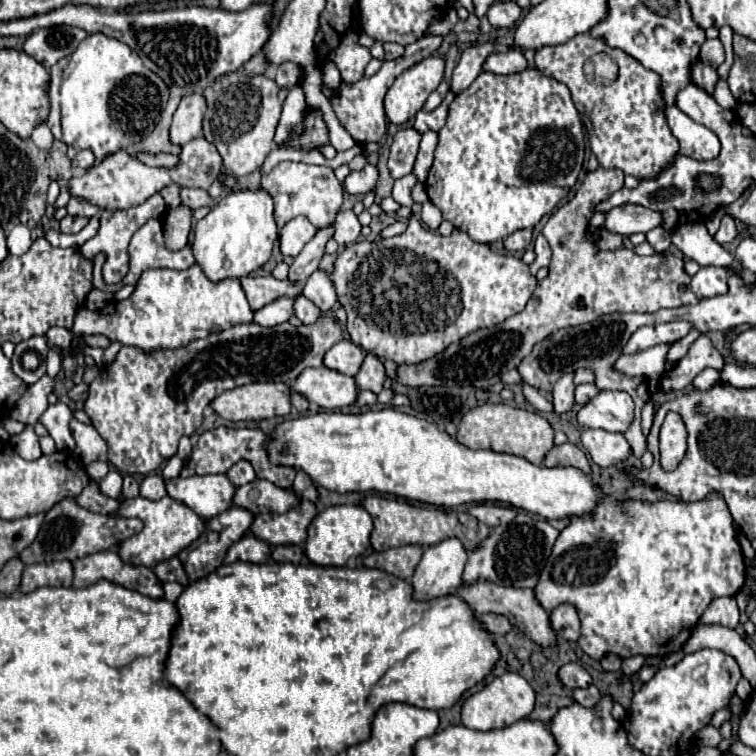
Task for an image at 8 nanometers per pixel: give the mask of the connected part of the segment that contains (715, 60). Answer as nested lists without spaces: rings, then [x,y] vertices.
[[[706,39],[700,51],[700,59],[704,63],[710,63],[712,67],[718,67],[724,61],[724,47],[720,39]]]

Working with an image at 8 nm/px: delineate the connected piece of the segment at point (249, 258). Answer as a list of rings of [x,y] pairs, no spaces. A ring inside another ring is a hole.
[[[244,189],[228,193],[196,223],[192,251],[204,275],[216,283],[226,277],[240,279],[260,269],[270,259],[276,239],[278,225],[274,219],[272,197],[264,189]]]

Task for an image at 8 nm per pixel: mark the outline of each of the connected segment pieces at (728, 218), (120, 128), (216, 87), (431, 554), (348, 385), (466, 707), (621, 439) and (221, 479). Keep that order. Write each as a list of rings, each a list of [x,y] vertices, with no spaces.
[[[726,213],[726,215],[722,217],[722,225],[720,225],[718,233],[714,235],[714,241],[718,241],[718,243],[730,243],[730,241],[734,241],[736,235],[738,235],[736,219],[734,219],[730,213]]]
[[[92,33],[78,45],[78,49],[72,55],[60,59],[52,67],[56,67],[58,63],[62,63],[62,67],[66,65],[66,71],[62,73],[60,97],[58,97],[60,117],[52,119],[50,115],[46,121],[55,139],[64,141],[66,145],[72,145],[74,149],[90,149],[98,159],[104,159],[106,155],[112,155],[118,149],[126,149],[134,143],[140,143],[152,133],[156,119],[166,107],[168,87],[156,73],[152,73],[142,63],[138,53],[132,51],[126,43],[108,37],[104,33]]]
[[[242,71],[218,77],[202,91],[208,105],[204,113],[204,137],[218,149],[224,169],[230,175],[240,177],[254,173],[274,149],[274,133],[282,113],[282,101],[278,93],[280,87],[276,81],[268,79],[266,75],[248,77]]]
[[[450,537],[426,547],[412,577],[414,597],[430,601],[434,597],[454,593],[454,587],[462,583],[466,561],[468,551],[458,537]]]
[[[328,367],[306,369],[298,375],[292,385],[292,391],[300,393],[308,401],[318,403],[318,407],[334,411],[356,401],[354,379],[340,375]]]
[[[504,673],[496,677],[490,685],[486,685],[480,693],[466,699],[462,705],[462,723],[470,729],[478,731],[492,731],[498,727],[508,727],[518,719],[526,719],[534,709],[534,689],[528,685],[524,677],[518,673]]]
[[[584,429],[582,447],[600,467],[622,463],[630,455],[630,445],[622,433],[608,433],[604,429]]]
[[[194,475],[164,479],[172,499],[188,505],[198,517],[210,519],[232,505],[234,485],[226,475]]]

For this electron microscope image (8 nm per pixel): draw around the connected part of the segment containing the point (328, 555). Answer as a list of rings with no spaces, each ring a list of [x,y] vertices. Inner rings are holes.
[[[360,505],[326,507],[312,519],[308,527],[308,539],[304,551],[314,565],[346,565],[350,557],[358,557],[368,549],[370,531],[372,531],[372,519],[364,507]]]

